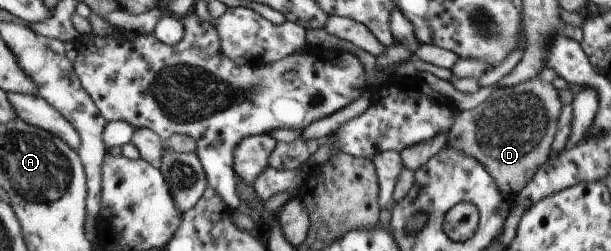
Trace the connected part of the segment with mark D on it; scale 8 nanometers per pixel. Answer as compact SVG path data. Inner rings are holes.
M541 77L501 87L475 108L457 112L447 146L477 159L493 177L501 193L513 198L549 159L561 107L559 90Z

